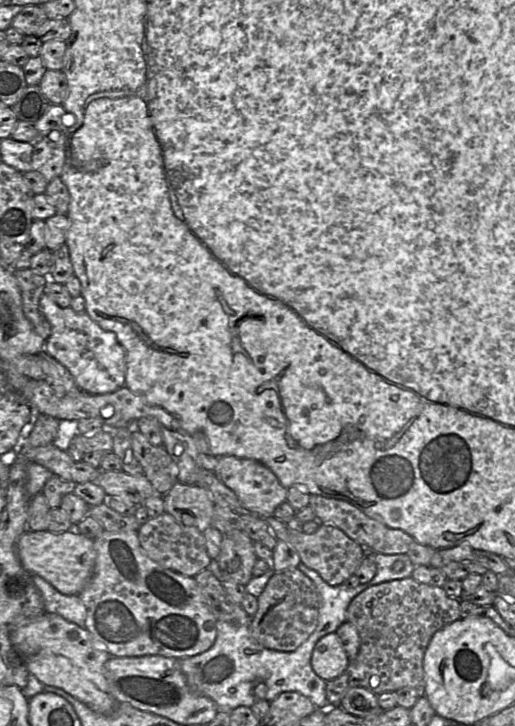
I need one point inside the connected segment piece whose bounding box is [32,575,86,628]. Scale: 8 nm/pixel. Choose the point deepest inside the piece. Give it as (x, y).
(70, 607)

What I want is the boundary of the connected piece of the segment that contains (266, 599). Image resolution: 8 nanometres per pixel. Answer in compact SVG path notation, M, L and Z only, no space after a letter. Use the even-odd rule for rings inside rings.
M298 567L276 572L257 597L258 609L250 619L253 638L263 647L292 652L303 644L315 630L322 597L313 581Z

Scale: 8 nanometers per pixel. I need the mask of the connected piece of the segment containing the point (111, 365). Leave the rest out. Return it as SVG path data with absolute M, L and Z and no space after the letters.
M46 293L41 296L40 310L51 324L51 335L44 350L67 368L82 391L89 394L106 394L125 386L125 351L113 332L102 329L86 312L77 313L70 306L60 307Z

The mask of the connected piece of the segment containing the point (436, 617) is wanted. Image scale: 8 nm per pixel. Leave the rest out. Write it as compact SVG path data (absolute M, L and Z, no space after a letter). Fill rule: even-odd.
M405 578L401 580L393 580L385 583L380 583L378 585L371 586L357 595L350 603L347 609L347 622L351 623L357 630L360 637L360 650L357 657L349 661L346 670L337 678L326 682L326 697L329 702L330 707L339 707L340 703L346 694L346 692L354 687L362 687L375 695L379 695L385 692L395 692L401 688L411 688L415 689L419 697L425 696L425 674L423 669L423 659L426 648L434 635L435 632L443 628L444 626L453 623L454 621L461 619L460 613L460 599L449 597L443 587L430 586L427 584L420 583L413 578Z

